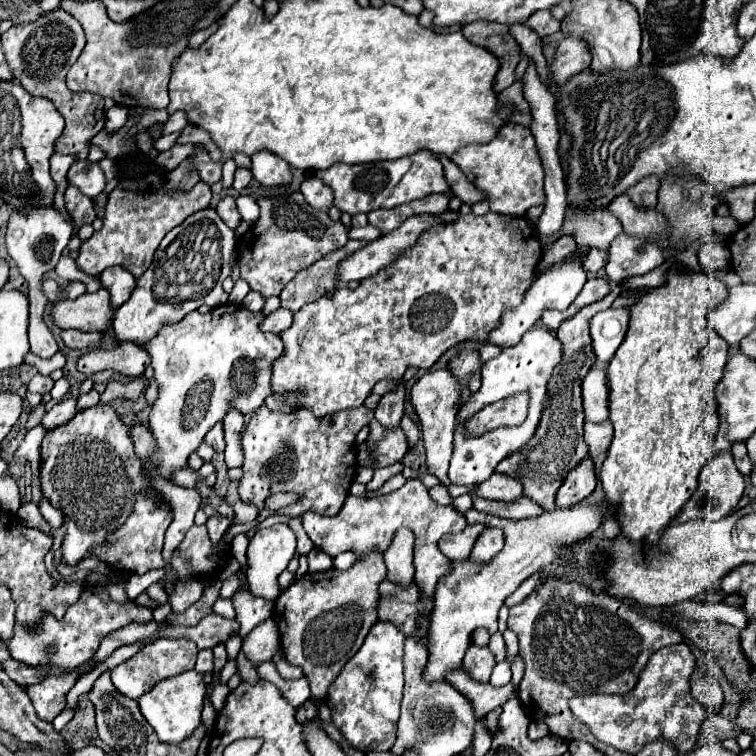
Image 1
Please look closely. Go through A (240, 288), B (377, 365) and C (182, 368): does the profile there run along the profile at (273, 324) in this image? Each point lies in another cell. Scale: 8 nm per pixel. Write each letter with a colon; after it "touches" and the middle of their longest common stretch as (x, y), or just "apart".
A: apart
B: touches (290, 326)
C: touches (264, 330)

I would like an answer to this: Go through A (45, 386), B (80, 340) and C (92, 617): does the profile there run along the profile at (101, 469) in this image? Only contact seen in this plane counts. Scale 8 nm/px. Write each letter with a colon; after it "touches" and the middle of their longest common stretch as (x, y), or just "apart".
A: apart
B: apart
C: apart

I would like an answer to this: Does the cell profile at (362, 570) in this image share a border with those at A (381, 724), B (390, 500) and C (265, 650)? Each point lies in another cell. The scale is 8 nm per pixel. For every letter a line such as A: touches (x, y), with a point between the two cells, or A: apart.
A: touches (349, 659)
B: touches (371, 552)
C: touches (278, 630)

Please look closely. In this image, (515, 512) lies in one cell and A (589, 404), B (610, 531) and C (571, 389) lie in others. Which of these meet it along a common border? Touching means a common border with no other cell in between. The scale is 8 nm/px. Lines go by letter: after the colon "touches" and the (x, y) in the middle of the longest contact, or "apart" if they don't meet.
A: apart
B: apart
C: touches (535, 501)

